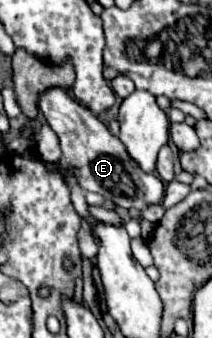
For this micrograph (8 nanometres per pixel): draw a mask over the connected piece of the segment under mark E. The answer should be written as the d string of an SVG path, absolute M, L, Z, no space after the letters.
M50 87L40 93L38 107L50 127L58 133L64 161L76 171L82 189L100 193L124 209L148 207L164 199L164 183L160 177L142 171L140 165L128 155L124 143L114 133L110 133L108 125L104 125L86 105L72 99L64 87Z

